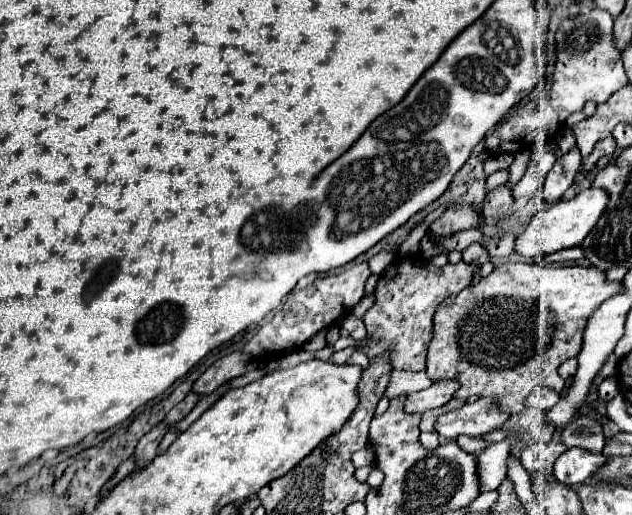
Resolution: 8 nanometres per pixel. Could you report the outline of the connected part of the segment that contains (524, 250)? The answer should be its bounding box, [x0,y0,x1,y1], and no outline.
[515,189,607,257]

